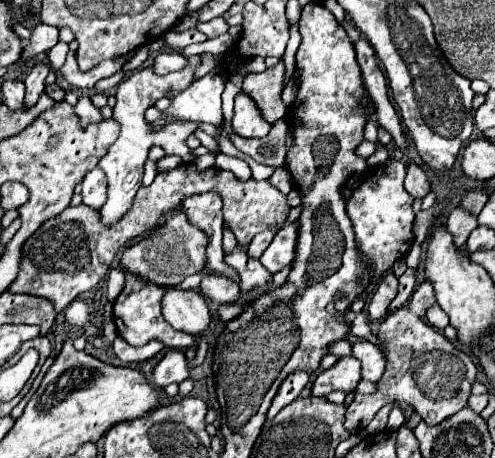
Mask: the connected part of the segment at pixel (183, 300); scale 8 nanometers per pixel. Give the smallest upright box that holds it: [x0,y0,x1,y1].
[162,287,212,337]

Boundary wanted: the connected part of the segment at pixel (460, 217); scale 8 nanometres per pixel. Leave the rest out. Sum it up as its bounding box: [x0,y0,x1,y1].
[446,205,478,247]

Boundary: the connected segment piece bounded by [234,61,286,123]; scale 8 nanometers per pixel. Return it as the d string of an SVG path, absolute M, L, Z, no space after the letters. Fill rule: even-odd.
M280 61L276 67L266 69L264 73L246 73L244 63L234 69L234 73L244 77L244 93L256 101L262 117L268 123L282 119L286 115L286 105L282 103L282 79L284 79L284 63Z

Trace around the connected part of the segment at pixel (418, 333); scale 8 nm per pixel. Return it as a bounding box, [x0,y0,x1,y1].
[344,281,476,433]

